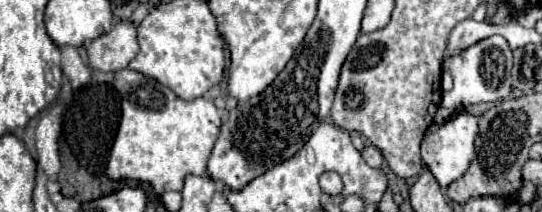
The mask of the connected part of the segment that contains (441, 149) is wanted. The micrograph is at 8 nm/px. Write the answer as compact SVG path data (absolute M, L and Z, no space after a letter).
M457 112L457 114L453 114L453 118L449 118L449 122L441 124L437 132L429 134L423 140L421 158L427 164L427 168L433 172L433 176L439 180L441 188L447 188L451 182L455 182L457 178L461 178L467 172L469 162L473 160L473 154L475 154L477 134L479 134L479 114Z

